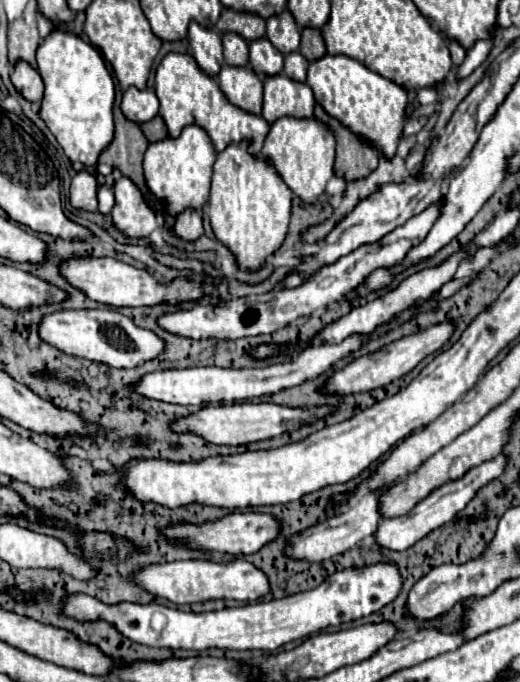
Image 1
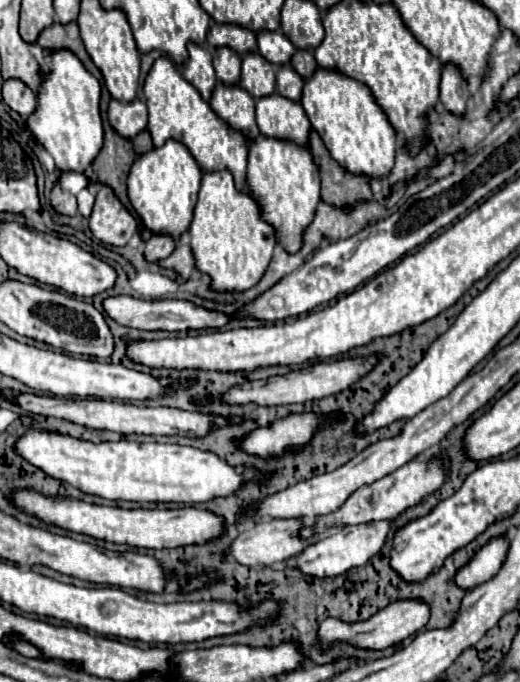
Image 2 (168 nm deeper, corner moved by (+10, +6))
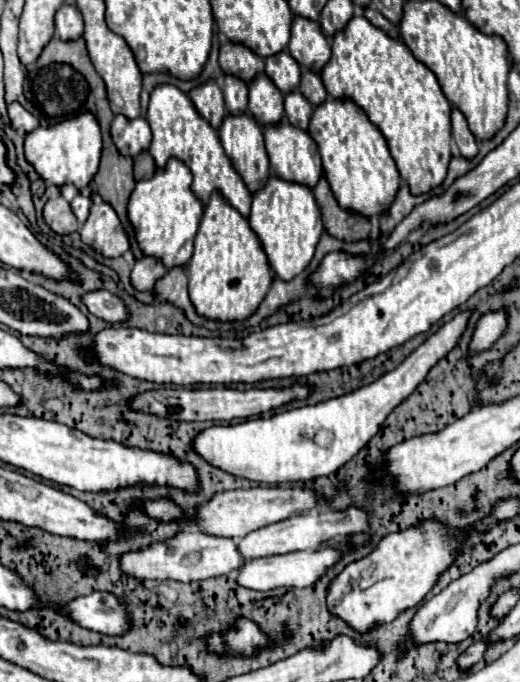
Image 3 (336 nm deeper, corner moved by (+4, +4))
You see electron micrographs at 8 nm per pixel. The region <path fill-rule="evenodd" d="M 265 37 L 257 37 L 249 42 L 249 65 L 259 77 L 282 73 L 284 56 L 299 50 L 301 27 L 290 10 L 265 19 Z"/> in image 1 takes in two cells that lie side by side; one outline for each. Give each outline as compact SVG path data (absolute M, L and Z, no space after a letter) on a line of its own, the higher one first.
M284 9L280 14L265 19L266 34L265 37L272 41L276 49L283 54L299 50L301 42L301 27L290 10Z
M267 37L249 42L249 65L261 78L282 73L284 56Z

